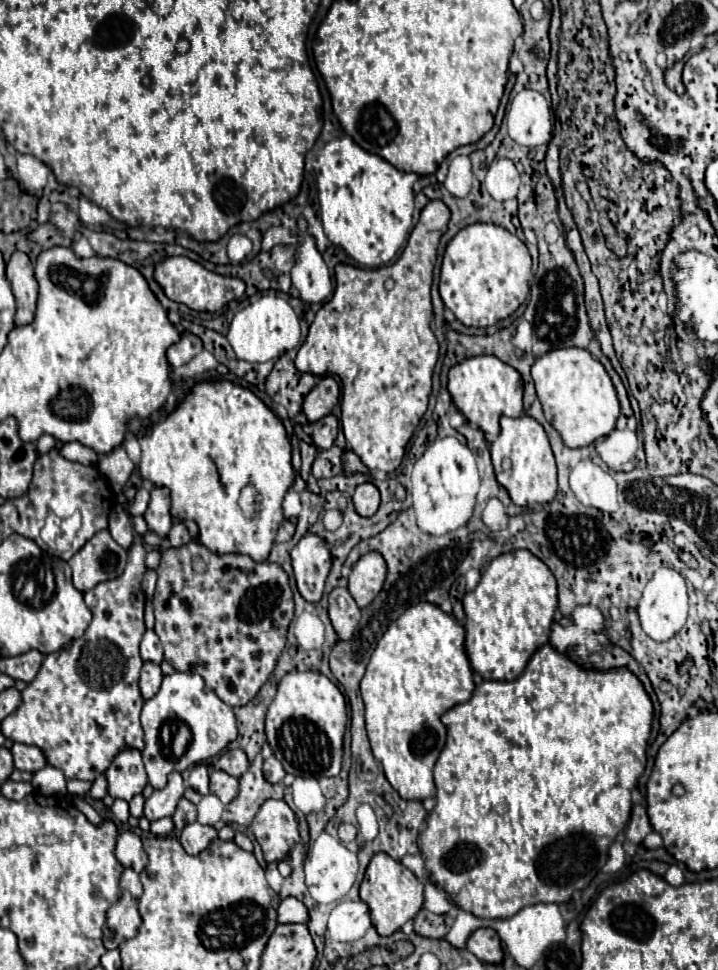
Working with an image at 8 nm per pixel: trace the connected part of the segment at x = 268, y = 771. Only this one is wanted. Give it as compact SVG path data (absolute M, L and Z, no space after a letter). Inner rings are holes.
M270 757L264 761L264 779L268 783L282 783L286 771L282 769L282 763L276 757Z

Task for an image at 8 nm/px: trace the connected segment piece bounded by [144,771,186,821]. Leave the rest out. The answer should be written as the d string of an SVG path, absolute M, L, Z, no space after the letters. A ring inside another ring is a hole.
M174 771L168 779L168 785L160 791L154 791L150 795L150 799L146 799L144 817L148 821L156 821L156 819L162 819L162 817L172 817L176 807L178 807L180 797L184 795L184 791L186 791L184 779L182 779L180 773Z

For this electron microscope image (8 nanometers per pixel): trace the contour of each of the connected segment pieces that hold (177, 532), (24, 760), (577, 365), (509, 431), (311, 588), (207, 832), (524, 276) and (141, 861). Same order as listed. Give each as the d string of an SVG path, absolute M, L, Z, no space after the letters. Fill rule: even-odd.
M176 523L176 525L170 529L170 533L168 533L168 541L170 541L172 547L182 547L182 545L190 543L192 537L188 535L188 529L186 529L182 523Z
M14 743L10 751L14 755L14 767L20 771L36 773L46 765L46 759L42 751L38 751L38 747L26 747L24 743Z
M564 347L548 351L534 361L532 379L546 421L560 433L566 447L586 447L614 429L616 419L620 417L616 389L602 363L594 359L586 349Z
M520 415L516 419L502 417L500 419L500 435L490 443L490 455L494 465L496 481L508 491L510 499L518 507L538 507L546 505L556 495L556 463L548 443L548 437L542 425L528 417ZM506 463L506 469L502 469Z
M304 535L290 551L290 557L300 595L310 603L318 603L330 571L330 551L326 543L316 535Z
M198 821L186 825L180 835L180 843L188 855L198 855L202 849L208 847L212 839L216 839L216 829L210 825L202 825Z
M474 223L458 231L442 259L440 297L456 319L468 327L490 327L510 317L528 297L532 259L528 247L504 227Z
M124 831L118 835L118 843L116 843L116 859L124 865L124 867L132 867L136 873L140 873L146 867L146 853L142 849L142 841L136 833L132 831Z

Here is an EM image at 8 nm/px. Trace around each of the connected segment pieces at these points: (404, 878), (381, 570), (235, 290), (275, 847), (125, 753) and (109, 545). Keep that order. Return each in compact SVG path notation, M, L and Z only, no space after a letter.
M376 853L372 857L364 881L360 885L360 899L370 907L370 919L378 935L388 937L394 931L398 931L406 921L414 919L422 909L422 895L424 895L422 883L410 869L402 867L400 861L392 859L386 853Z
M370 551L358 559L348 577L348 591L360 609L366 607L380 593L384 579L386 579L386 563L382 555Z
M168 257L162 263L158 263L158 267L154 271L156 271L154 279L162 287L166 297L176 301L176 303L184 303L186 307L190 307L194 311L210 311L210 313L220 311L230 301L240 299L244 295L244 289L246 289L242 279L222 277L218 273L206 271L200 263L196 263L188 257Z
M268 799L256 813L250 829L264 851L266 863L280 861L300 843L296 817L284 801Z
M124 747L112 759L104 775L108 779L110 797L124 799L124 801L130 801L134 795L142 793L142 789L148 783L140 751L134 747Z
M98 531L68 563L72 569L74 587L78 591L90 591L98 583L116 579L126 565L126 549L120 547L110 531Z

